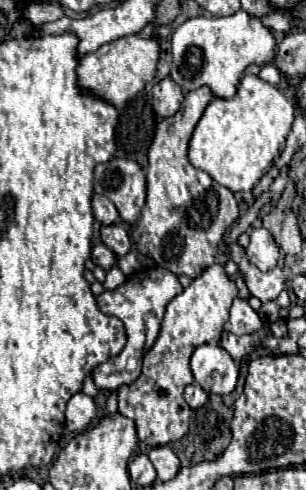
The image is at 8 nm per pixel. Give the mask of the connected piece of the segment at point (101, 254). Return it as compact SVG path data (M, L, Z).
M96 245L94 249L92 249L92 261L98 265L98 267L102 267L104 271L108 271L108 269L112 269L114 265L116 265L116 255L106 247L106 245Z

